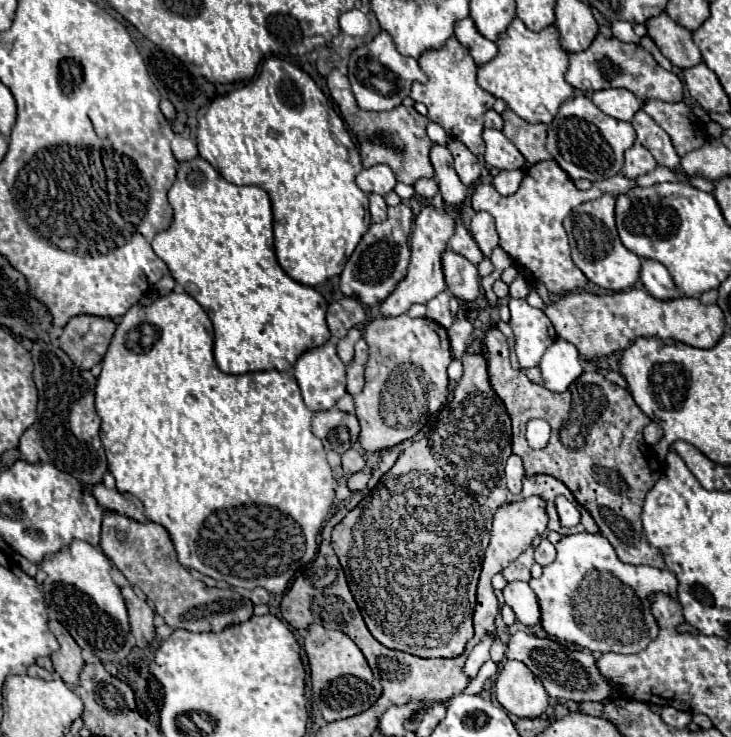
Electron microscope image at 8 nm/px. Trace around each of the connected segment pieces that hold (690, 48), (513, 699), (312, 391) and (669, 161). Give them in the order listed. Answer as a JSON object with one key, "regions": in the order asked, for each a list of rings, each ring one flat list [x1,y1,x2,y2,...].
{"regions":[[[666,12,646,22,648,36,656,42,660,52,680,70,698,66,702,62,702,54,698,46,692,42,692,34,678,26]],[[508,660,496,680,498,702,518,718,538,718,548,708,548,694,542,682,526,668,526,664]],[[328,340,322,346,306,350,302,356,298,356,298,360,294,362,294,378,302,390,304,404,312,412,334,408,338,398,342,398,342,394,346,392,346,366,338,358,334,340]],[[638,110,632,118,632,126,638,134,638,142,652,152,660,166,666,166,674,172,680,172,680,156,676,154,668,134,644,112]]]}

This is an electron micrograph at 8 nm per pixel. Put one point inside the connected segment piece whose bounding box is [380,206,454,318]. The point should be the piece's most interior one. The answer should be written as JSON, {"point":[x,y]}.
{"point":[433,228]}

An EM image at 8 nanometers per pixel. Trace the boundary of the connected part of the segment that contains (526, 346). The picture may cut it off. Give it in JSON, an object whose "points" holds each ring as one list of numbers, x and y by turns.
{"points":[[510,298,510,326,516,336,516,354,518,362,524,368,538,366,546,348,556,340,556,330,546,314,538,308,532,308,524,298]]}

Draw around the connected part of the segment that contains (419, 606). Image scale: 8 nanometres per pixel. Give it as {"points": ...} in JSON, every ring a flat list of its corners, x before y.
{"points":[[474,336,466,354,462,356,462,364,464,364,464,374,462,378,456,382,454,386,454,398,452,402,448,402,444,408,440,408,440,412,436,414,436,422,434,426,422,434,422,438,414,440,396,460,396,464,380,478,378,486,372,490,372,502,370,502,370,494,354,508,346,514,346,518,334,526,332,530,332,548,346,572,346,580,348,580,348,586,352,590,352,596,358,604,358,608,362,610,362,616,364,616,364,622,370,630,370,634,380,642,384,644,386,648,392,648,392,650,402,650,402,652,408,652,408,654,414,654,418,658,456,658,464,652,464,644,474,636,474,628,472,628,472,612,474,612,474,604,476,604,476,582,478,582,478,574,480,574,480,564,482,564,482,558,484,558,484,552,486,552,486,546,490,542,490,528,492,528,492,518,496,514,496,510,502,506,502,504,510,504,510,502,520,502,528,496,540,496,546,500,546,512,548,512,548,525,547,530,543,534,543,537,547,536,549,531,560,530,558,528,558,514,556,514,556,508,554,508,554,498,558,494,564,494,566,498,574,500,574,496,570,494,570,490,556,478,552,476,532,476,532,478,524,478,524,488,520,494,510,494,506,490,506,480,504,480,504,462,510,458,510,446,512,446,512,428,510,428,510,418,506,414,506,408,504,408,504,402,500,400,500,396,492,390,490,386,490,376,488,376,488,360,486,360,486,346,484,346,484,340,482,336]]}

